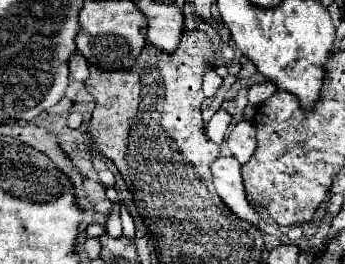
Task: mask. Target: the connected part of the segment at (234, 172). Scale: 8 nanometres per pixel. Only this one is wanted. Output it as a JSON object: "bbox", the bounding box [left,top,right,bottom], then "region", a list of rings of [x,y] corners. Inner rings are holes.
{"bbox":[212,156,286,239],"region":[[[234,156],[216,158],[212,162],[212,178],[214,178],[216,192],[226,202],[226,206],[234,214],[238,214],[238,218],[254,222],[254,226],[260,226],[266,234],[280,239],[286,237],[276,223],[266,224],[264,220],[260,220],[260,214],[250,208],[242,186],[242,164]]]}

